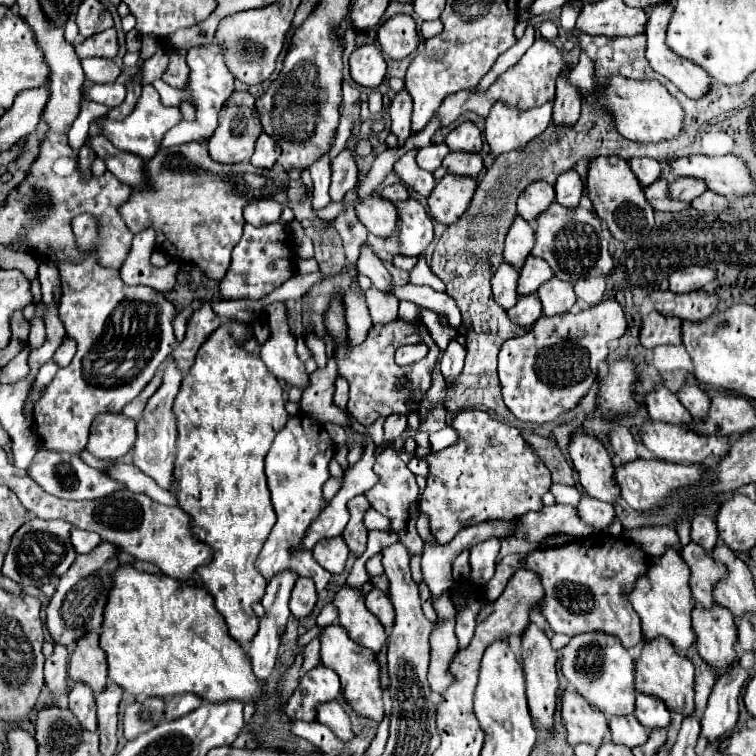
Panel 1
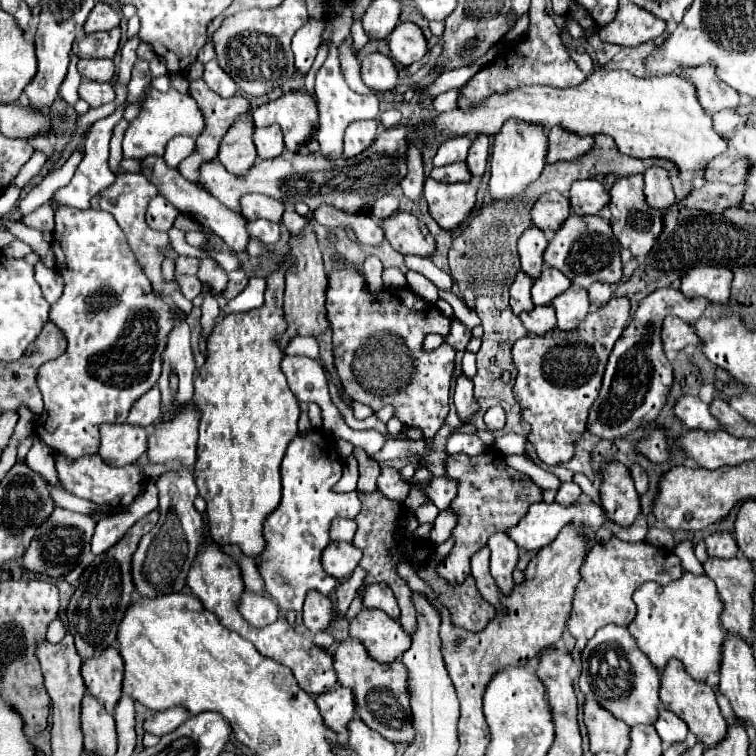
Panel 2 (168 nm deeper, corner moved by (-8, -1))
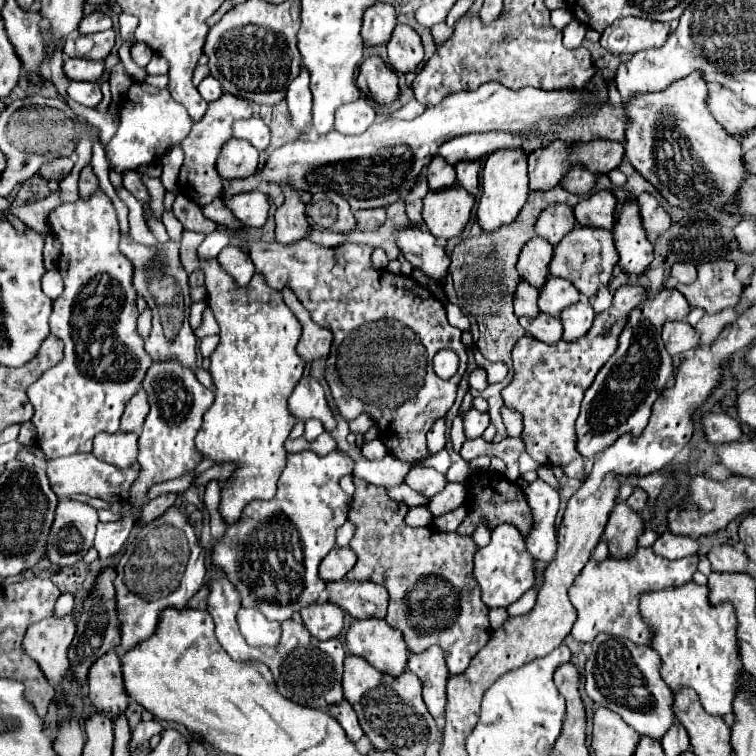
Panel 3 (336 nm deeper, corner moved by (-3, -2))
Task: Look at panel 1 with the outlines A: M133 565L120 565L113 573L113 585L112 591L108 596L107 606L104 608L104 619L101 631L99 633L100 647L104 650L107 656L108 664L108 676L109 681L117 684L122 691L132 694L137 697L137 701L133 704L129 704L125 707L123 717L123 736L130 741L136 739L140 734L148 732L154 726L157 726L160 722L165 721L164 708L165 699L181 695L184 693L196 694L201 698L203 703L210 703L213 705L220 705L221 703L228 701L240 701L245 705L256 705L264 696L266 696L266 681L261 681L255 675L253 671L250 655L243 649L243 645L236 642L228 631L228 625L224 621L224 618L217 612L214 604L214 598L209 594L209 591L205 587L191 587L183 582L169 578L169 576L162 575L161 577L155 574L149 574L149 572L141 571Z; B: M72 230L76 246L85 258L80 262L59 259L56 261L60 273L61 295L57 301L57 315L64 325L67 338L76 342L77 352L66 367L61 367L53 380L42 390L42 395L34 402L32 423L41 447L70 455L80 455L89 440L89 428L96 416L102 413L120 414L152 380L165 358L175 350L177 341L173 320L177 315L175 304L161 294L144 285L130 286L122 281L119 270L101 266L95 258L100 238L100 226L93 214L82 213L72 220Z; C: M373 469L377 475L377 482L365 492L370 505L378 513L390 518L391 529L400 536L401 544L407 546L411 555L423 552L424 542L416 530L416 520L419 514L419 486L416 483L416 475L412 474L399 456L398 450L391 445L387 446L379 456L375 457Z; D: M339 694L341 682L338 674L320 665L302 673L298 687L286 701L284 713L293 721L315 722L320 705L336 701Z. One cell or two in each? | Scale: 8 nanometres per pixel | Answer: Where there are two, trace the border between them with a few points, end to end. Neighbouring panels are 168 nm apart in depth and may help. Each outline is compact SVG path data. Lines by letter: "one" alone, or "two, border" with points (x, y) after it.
A: two, border (164, 699), (162, 697), (150, 696), (137, 700)
B: one
C: one
D: one

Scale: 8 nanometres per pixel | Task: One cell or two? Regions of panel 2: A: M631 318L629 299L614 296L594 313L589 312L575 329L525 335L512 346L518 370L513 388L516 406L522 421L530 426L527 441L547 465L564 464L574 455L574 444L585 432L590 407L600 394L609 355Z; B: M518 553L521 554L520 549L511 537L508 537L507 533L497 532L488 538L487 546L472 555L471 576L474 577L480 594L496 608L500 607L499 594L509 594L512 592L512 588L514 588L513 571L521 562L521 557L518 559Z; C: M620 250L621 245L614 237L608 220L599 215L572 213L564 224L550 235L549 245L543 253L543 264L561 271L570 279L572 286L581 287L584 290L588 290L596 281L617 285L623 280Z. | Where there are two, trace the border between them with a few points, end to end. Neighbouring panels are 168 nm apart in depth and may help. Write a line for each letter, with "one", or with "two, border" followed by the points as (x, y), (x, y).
A: one
B: two, border (487, 546), (490, 552), (488, 570), (500, 592)
C: one

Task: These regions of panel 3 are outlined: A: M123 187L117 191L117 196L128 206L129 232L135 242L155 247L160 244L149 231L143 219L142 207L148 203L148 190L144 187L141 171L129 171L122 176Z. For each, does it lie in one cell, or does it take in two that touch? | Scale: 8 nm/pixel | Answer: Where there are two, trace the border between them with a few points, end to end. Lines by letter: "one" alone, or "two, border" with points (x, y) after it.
A: two, border (124, 186), (133, 195), (143, 203)

